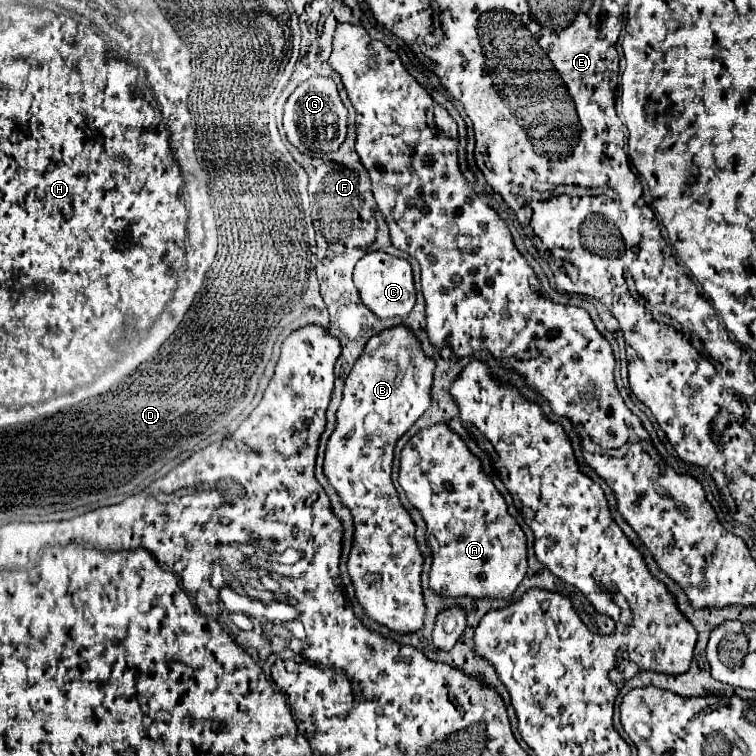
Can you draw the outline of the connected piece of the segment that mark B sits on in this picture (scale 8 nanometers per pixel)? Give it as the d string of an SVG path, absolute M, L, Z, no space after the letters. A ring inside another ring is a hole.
M398 325L394 329L382 331L380 335L374 335L346 379L344 397L336 413L336 429L330 435L330 441L326 447L326 459L324 459L324 475L328 483L336 489L340 503L350 509L354 519L354 539L352 539L352 549L350 549L346 567L356 591L356 599L362 605L368 619L400 635L416 633L424 627L426 607L424 607L424 597L420 587L420 571L422 571L424 559L416 545L416 537L414 537L416 527L410 515L406 513L406 509L400 505L398 493L390 479L392 451L396 441L406 433L406 429L410 429L412 423L428 409L432 373L434 373L434 361L424 357L418 341L406 327ZM402 347L408 347L410 351L410 363L408 363L408 369L404 371L396 363L398 351Z

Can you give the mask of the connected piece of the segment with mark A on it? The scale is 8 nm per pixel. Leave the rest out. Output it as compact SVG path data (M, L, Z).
M446 423L420 429L402 449L398 483L428 527L428 545L432 547L430 589L440 597L510 599L528 571L526 535L516 519L508 513L500 491L482 471L480 459L470 453L460 435L456 435Z

